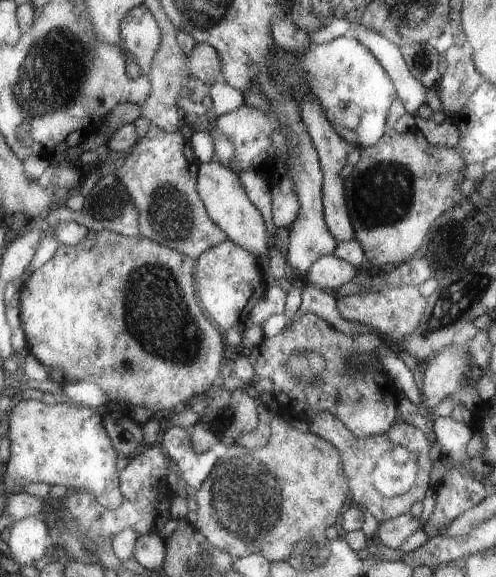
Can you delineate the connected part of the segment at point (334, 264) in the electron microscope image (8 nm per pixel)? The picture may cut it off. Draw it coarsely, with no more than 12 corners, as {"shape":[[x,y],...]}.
{"shape":[[332,253],[319,257],[307,281],[333,293],[352,281],[356,267]]}

